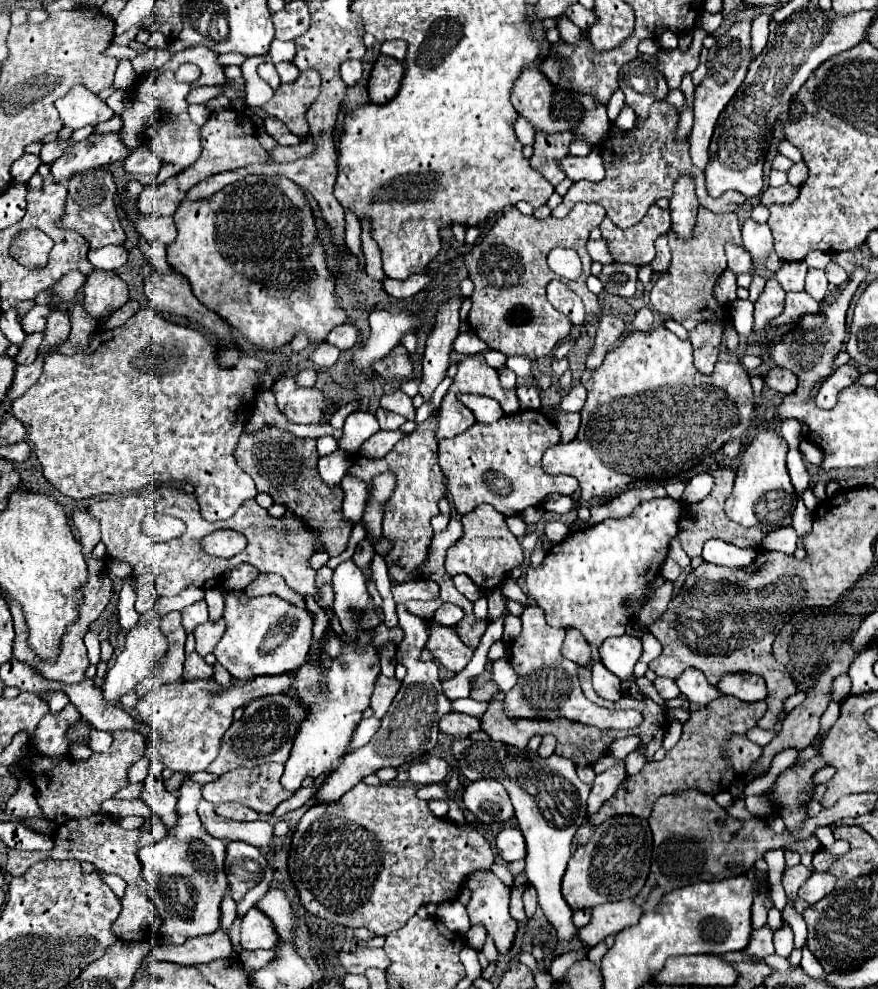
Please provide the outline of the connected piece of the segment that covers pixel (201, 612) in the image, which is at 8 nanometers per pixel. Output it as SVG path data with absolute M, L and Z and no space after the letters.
M199 600L187 608L181 610L183 614L183 626L185 626L185 632L187 634L193 634L195 626L199 626L201 622L207 622L209 620L209 614L207 614L207 604L205 600Z

